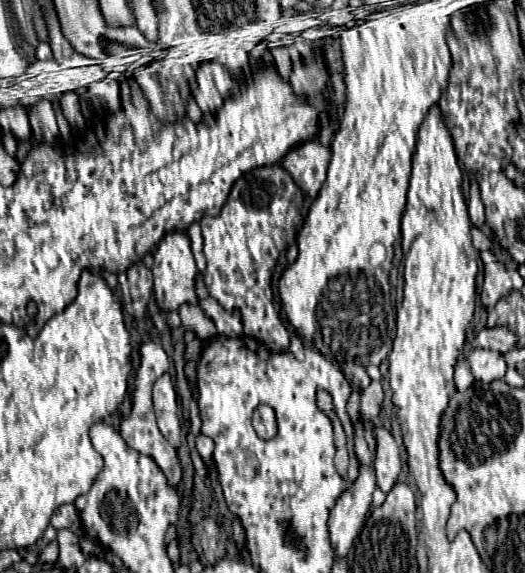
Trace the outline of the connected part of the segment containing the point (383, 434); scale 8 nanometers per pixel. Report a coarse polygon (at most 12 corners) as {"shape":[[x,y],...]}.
{"shape":[[375,427],[377,487],[389,493],[401,471],[391,431]]}

